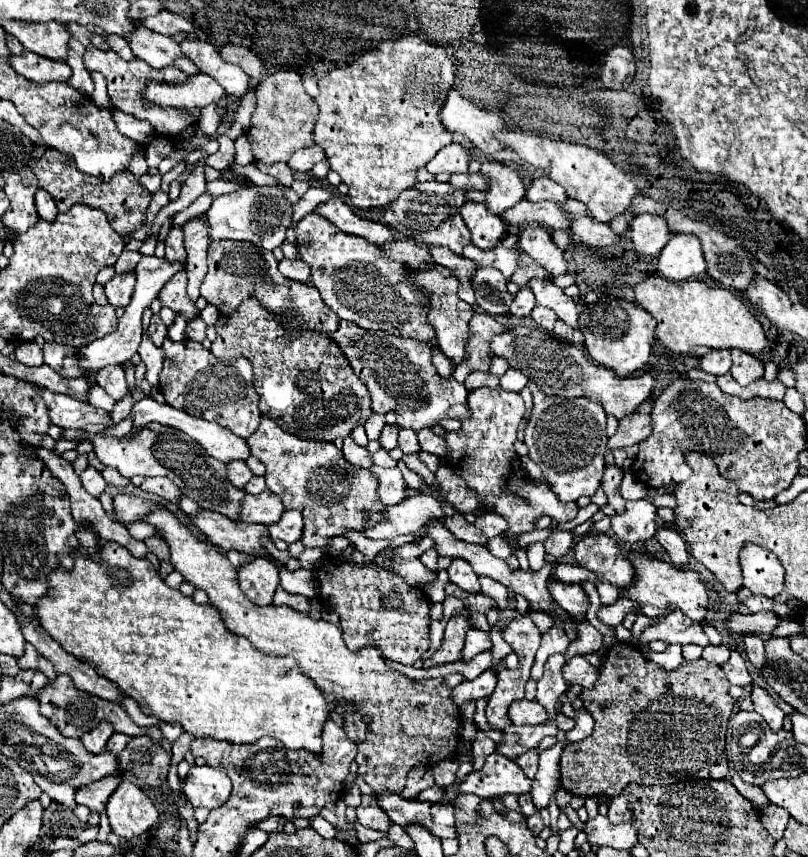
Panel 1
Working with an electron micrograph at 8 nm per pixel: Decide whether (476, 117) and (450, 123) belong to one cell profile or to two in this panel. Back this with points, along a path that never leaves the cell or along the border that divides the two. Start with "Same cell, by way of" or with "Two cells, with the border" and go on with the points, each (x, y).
Same cell, by way of (463, 119)

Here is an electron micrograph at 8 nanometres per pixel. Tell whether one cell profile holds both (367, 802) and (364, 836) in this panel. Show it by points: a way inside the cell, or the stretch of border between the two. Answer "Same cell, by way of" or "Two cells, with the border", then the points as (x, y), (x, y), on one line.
Two cells, with the border (357, 823), (362, 824), (367, 828), (387, 833)

